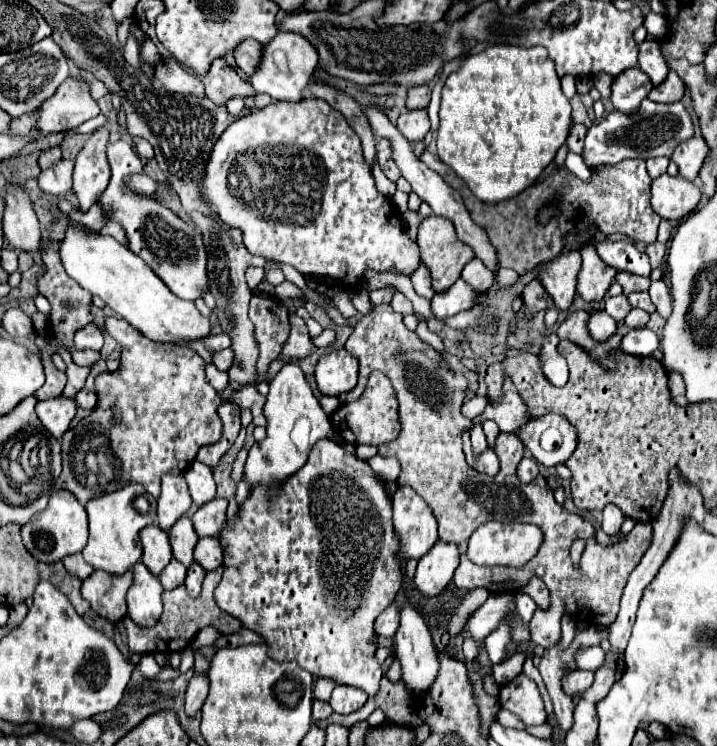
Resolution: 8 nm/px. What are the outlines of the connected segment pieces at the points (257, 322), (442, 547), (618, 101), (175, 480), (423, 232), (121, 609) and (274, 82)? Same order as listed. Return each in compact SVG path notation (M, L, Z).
M253 295L249 319L255 325L255 339L259 345L257 373L265 375L269 363L281 355L281 349L289 337L289 315L277 297Z
M437 541L435 547L419 559L413 581L425 597L437 597L451 583L457 565L459 549L455 543Z
M627 69L613 79L611 103L623 113L635 113L635 109L639 109L639 103L649 95L651 89L653 85L641 69Z
M163 475L161 495L157 497L157 521L159 527L169 531L175 521L191 509L193 501L187 491L183 475Z
M431 215L431 217L427 217L427 219L421 221L419 233L417 233L417 245L421 249L421 261L423 261L423 265L431 273L431 287L437 293L441 293L447 287L451 287L461 277L463 267L475 257L473 251L471 251L471 247L467 247L465 243L461 243L457 239L453 223L449 219L437 217L437 215Z
M95 571L91 577L83 581L81 595L91 603L101 617L117 623L125 615L125 595L131 587L133 573L111 575L105 571Z
M277 33L271 43L263 45L263 55L259 61L259 67L251 75L251 85L257 93L267 93L273 99L279 101L301 101L303 91L317 67L317 51L311 47L307 39L303 39L297 33Z

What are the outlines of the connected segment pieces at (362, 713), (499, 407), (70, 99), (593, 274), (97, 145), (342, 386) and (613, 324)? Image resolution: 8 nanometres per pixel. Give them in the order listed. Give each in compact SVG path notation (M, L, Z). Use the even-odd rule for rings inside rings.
M387 677L381 679L379 683L379 691L373 697L369 697L369 701L365 703L363 709L347 715L347 717L341 717L337 713L333 713L329 719L317 723L321 729L327 727L327 723L341 723L345 727L351 727L359 721L365 721L375 709L381 709L389 721L397 723L397 725L423 725L425 721L419 719L417 715L413 715L413 701L407 697L407 691L403 687L401 681L397 683L391 683Z
M509 375L503 377L503 395L499 399L489 399L484 412L472 421L479 424L484 419L495 421L500 431L505 433L515 433L519 427L523 427L523 423L531 421L529 409L525 401L519 397Z
M67 77L65 83L61 83L61 87L57 87L55 95L51 95L51 99L47 99L47 103L43 103L43 107L35 109L33 113L21 115L19 119L11 119L11 127L9 127L7 135L27 137L29 131L35 129L35 127L43 135L53 135L53 133L71 131L71 129L79 127L83 121L97 117L101 113L101 110L97 101L91 97L87 85L89 83L83 77Z
M585 245L581 249L581 255L583 255L583 263L577 277L577 293L589 303L601 301L607 289L611 287L617 271L613 267L607 267L607 263L599 259L593 245Z
M99 127L95 133L91 133L87 143L75 157L73 191L79 199L81 211L87 211L95 203L97 193L105 191L111 179L111 169L105 155L107 141L109 141L109 129Z
M345 349L331 351L319 357L315 367L315 381L323 395L341 395L357 385L359 361Z
M595 311L587 321L587 329L593 341L605 343L609 337L617 333L617 321L609 317L605 311Z

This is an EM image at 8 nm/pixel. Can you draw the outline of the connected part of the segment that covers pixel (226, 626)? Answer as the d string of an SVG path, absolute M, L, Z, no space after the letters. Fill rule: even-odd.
M217 567L215 571L209 571L205 575L205 581L203 581L203 591L197 599L191 599L187 595L187 589L181 585L181 587L175 587L171 591L165 591L163 593L163 605L165 605L165 611L159 619L159 623L155 627L139 627L135 625L129 617L123 619L125 623L125 631L127 631L127 647L131 653L139 653L139 655L145 655L145 653L175 653L173 649L181 649L181 647L187 647L193 637L197 635L197 631L201 631L203 627L211 625L215 627L221 635L233 635L241 629L241 623L233 617L229 617L227 613L219 611L219 607L215 605L215 599L213 599L213 591L219 583L223 575L223 567Z

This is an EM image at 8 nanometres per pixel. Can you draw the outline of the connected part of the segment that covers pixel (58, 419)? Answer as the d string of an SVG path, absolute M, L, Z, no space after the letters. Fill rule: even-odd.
M71 397L47 399L37 403L37 417L57 439L61 439L63 433L69 429L75 413L77 413L77 405L75 405L75 399Z

